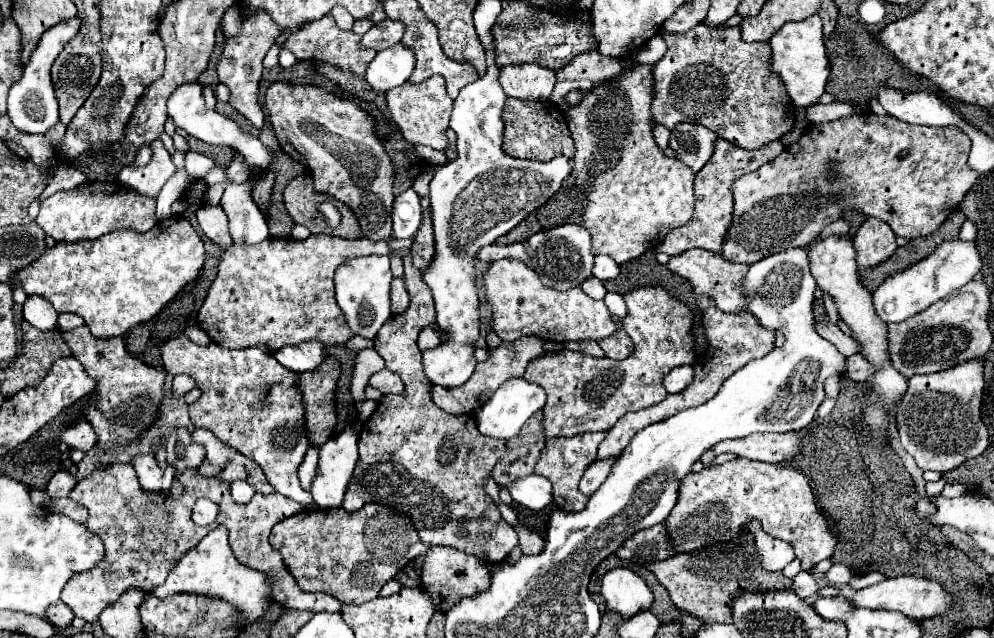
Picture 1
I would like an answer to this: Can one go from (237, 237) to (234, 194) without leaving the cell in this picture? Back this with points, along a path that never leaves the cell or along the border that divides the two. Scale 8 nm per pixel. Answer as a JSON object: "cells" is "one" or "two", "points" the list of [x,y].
{"cells":"one","points":[[233,216]]}

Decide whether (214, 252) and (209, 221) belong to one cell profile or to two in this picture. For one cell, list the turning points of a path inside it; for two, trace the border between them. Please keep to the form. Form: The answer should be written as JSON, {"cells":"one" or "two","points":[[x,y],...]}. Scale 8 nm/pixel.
{"cells":"two","points":[[200,233],[203,233],[206,237],[208,237],[208,239],[211,239],[212,241],[214,241],[214,243],[224,246],[225,248]]}

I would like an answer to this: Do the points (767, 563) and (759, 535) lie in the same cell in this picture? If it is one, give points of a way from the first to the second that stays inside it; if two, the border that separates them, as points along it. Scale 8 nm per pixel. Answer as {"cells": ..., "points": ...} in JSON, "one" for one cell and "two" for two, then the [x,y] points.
{"cells":"one","points":[[767,549]]}

